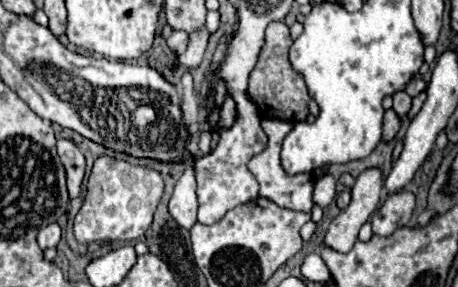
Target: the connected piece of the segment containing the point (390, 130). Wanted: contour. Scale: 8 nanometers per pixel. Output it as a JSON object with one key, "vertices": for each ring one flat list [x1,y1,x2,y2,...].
{"vertices":[[388,109,384,113,384,141,392,141,400,129,400,123,396,123,394,109]]}

